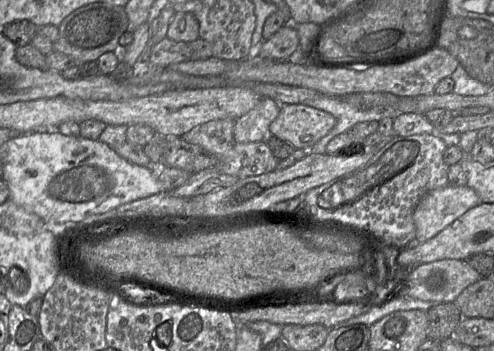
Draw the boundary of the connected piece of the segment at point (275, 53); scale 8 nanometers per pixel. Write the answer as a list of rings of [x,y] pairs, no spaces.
[[[284,24],[272,37],[263,40],[259,56],[269,60],[288,60],[300,47],[299,34],[292,24]]]

